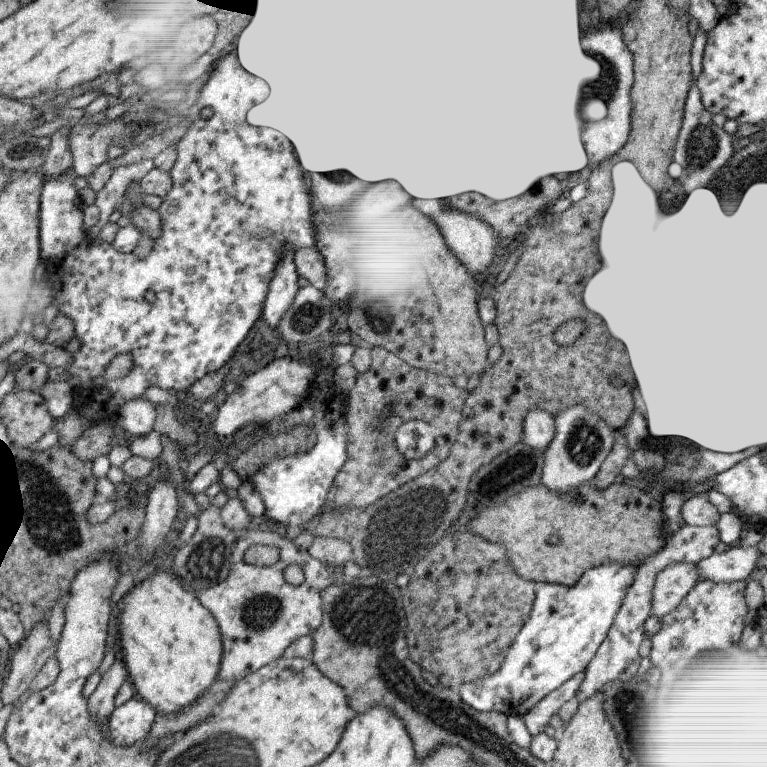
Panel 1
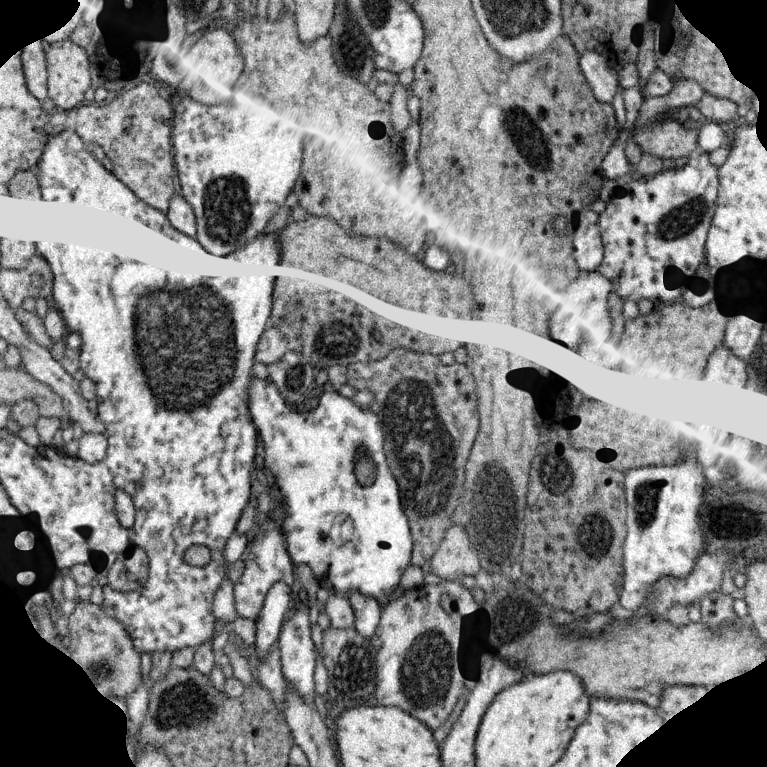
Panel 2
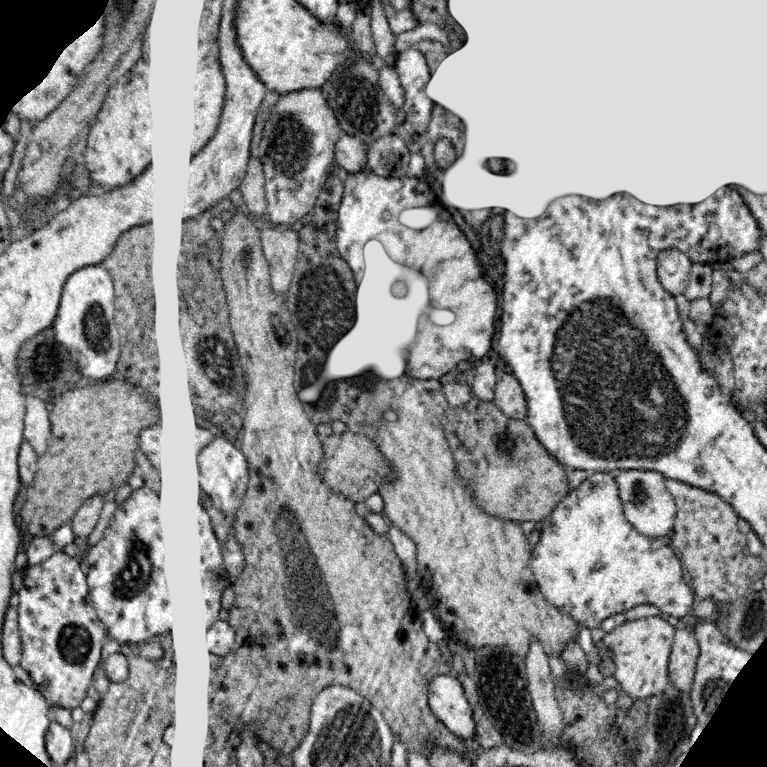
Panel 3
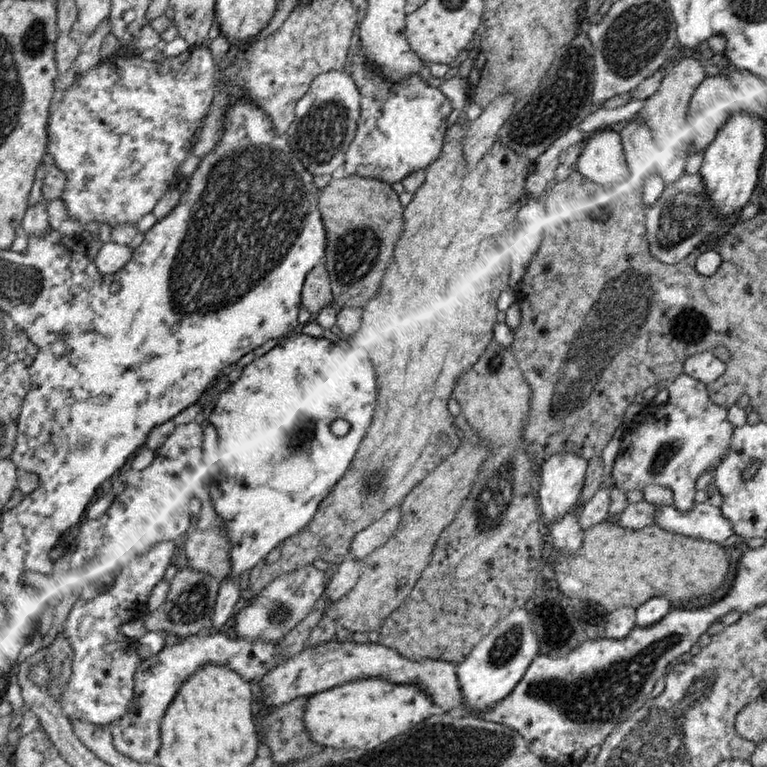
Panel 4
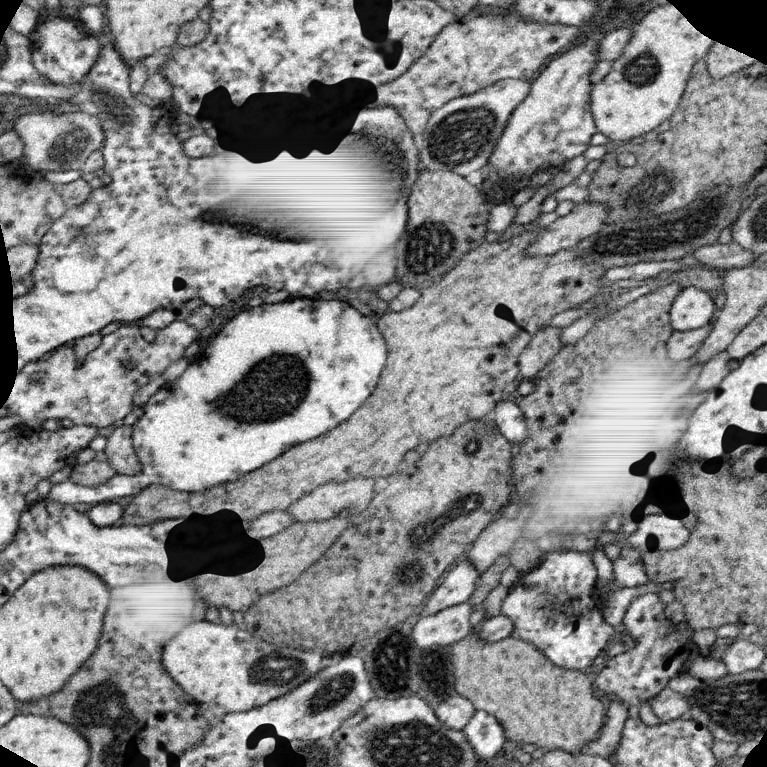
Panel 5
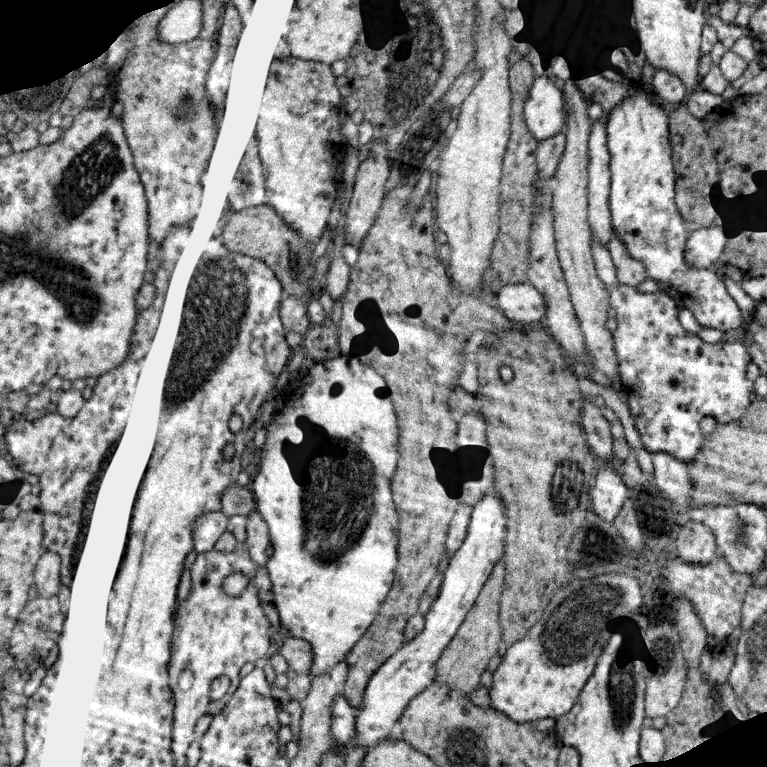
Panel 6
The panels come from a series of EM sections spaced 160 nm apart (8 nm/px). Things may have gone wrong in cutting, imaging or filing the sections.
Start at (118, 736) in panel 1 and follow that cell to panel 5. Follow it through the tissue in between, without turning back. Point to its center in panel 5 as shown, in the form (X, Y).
(49, 534)

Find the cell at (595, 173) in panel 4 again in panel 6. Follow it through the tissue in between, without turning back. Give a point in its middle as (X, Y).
(544, 112)

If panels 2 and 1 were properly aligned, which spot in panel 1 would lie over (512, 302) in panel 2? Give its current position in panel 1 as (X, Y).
(521, 397)

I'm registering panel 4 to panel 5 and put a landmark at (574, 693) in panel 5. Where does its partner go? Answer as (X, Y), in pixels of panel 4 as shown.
(708, 555)

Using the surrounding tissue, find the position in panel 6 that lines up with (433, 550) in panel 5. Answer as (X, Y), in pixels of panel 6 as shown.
(562, 449)

